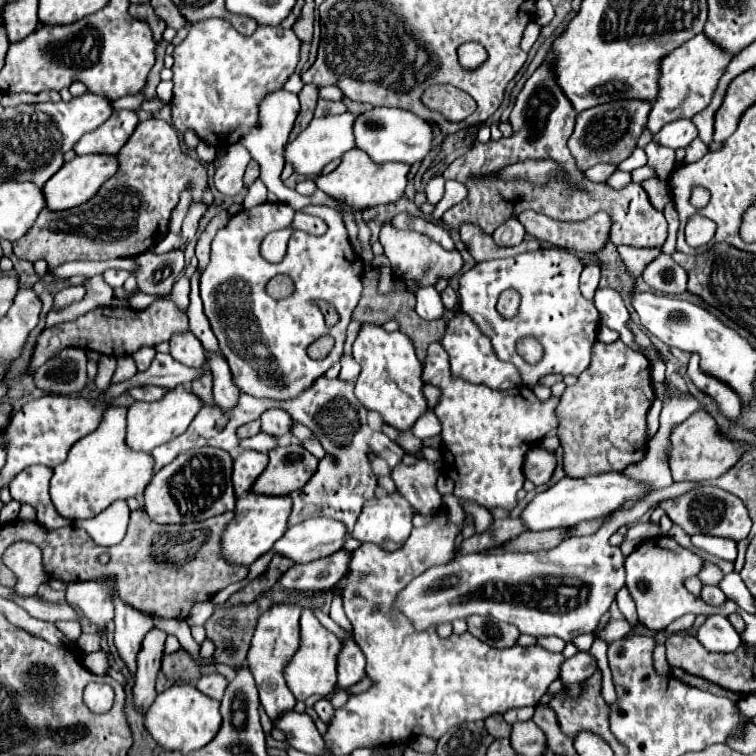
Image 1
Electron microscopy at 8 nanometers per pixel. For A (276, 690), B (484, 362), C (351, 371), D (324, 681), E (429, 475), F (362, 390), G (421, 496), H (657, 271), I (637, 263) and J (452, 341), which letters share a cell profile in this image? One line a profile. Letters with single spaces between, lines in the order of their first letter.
A
B J
C
D
E G
F
H
I

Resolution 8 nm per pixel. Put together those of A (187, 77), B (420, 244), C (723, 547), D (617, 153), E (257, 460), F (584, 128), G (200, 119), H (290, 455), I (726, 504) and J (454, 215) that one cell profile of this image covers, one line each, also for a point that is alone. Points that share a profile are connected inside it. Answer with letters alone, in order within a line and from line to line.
A G
B
C
D F
E
H
I
J

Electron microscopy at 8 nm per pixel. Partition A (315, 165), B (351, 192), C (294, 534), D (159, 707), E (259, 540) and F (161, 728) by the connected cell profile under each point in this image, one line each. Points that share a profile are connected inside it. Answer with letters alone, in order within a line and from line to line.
A
B
C
D F
E

